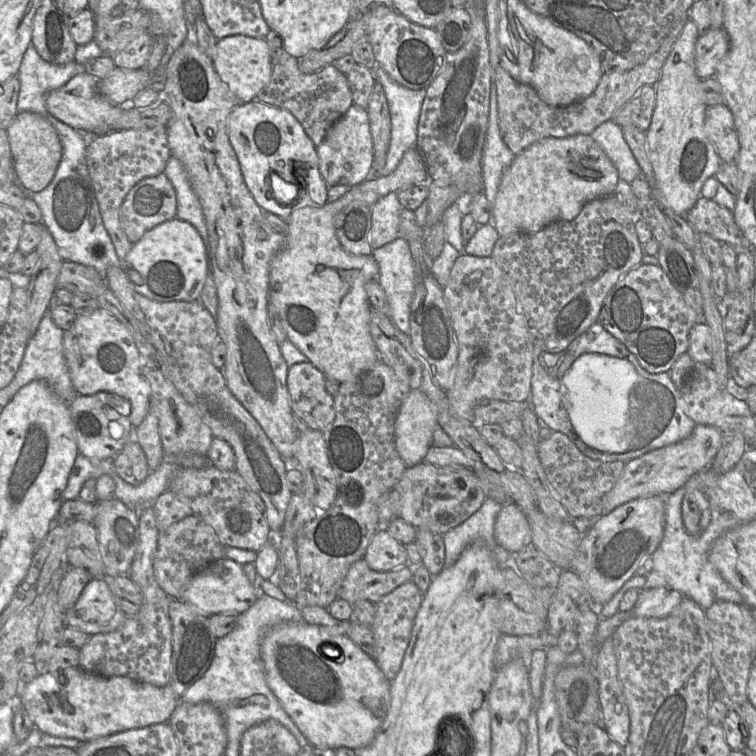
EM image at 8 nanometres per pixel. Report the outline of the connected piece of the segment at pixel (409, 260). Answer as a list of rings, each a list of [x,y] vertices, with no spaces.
[[[398,237],[392,242],[374,249],[372,254],[379,268],[377,280],[383,288],[389,304],[389,317],[401,332],[409,336],[411,303],[418,281],[416,265],[411,255],[409,242],[406,238]]]

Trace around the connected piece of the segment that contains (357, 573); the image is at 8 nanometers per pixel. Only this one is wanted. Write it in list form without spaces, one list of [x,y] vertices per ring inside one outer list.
[[[361,558],[350,566],[338,597],[352,606],[359,600],[378,603],[382,597],[395,588],[412,580],[412,576],[407,565],[390,571],[378,572],[369,568],[366,561]]]

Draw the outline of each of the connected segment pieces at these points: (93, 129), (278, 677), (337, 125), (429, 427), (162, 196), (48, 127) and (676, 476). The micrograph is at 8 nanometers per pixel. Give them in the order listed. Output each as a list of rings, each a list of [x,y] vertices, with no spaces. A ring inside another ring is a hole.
[[[81,71],[65,85],[50,91],[46,96],[48,112],[73,129],[85,133],[88,139],[119,131],[117,130],[117,119],[123,113],[123,106],[112,104],[101,95],[98,81],[94,76]]]
[[[305,621],[281,622],[266,632],[261,644],[261,657],[269,688],[313,747],[334,750],[347,747],[359,751],[372,743],[390,707],[391,682],[374,659],[347,635],[336,635],[331,627]],[[325,645],[339,648],[343,652],[344,661],[338,663],[328,657],[323,652]]]
[[[353,103],[328,130],[324,140],[316,147],[316,151],[320,174],[328,186],[353,187],[364,182],[373,163],[373,139],[367,109]]]
[[[410,389],[396,416],[395,447],[406,467],[424,461],[438,426],[438,410],[425,393]]]
[[[163,172],[156,176],[143,178],[130,189],[120,208],[120,222],[129,241],[134,244],[146,231],[175,218],[176,213],[176,191]]]
[[[19,112],[7,128],[14,160],[16,178],[25,192],[40,192],[52,181],[62,158],[58,133],[44,116],[34,112]]]
[[[696,425],[687,438],[626,462],[620,478],[602,501],[603,515],[634,499],[669,495],[684,487],[693,475],[711,465],[721,448],[722,435],[723,433],[713,426]]]

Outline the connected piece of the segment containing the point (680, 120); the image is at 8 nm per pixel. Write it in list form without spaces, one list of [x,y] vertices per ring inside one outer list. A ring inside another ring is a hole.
[[[689,18],[683,30],[672,46],[661,71],[659,81],[656,83],[656,104],[651,124],[646,134],[646,147],[648,159],[652,165],[655,177],[655,188],[652,190],[654,198],[662,209],[670,209],[675,214],[685,217],[687,212],[700,198],[704,182],[715,176],[721,160],[712,143],[704,131],[704,119],[707,105],[700,99],[700,82],[695,72],[695,44],[700,34],[695,23]]]

